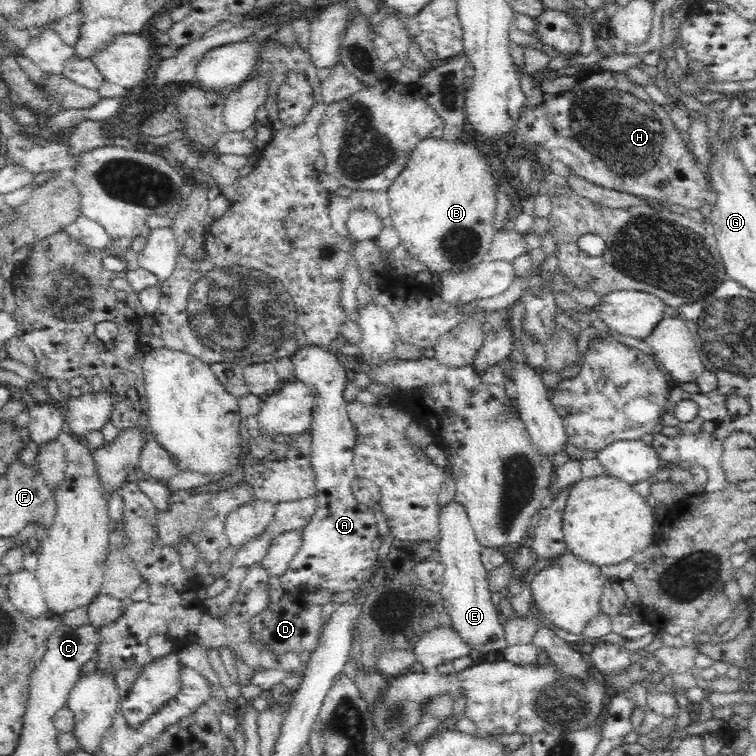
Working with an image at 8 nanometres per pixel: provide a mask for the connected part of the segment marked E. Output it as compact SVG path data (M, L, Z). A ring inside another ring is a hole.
M455 499L452 504L439 508L439 542L434 551L440 555L440 563L445 567L441 596L446 611L450 613L450 627L468 643L474 655L497 650L502 652L507 646L504 627L498 621L499 608L490 598L492 592L488 588L486 571L482 563L481 550L483 546L478 542L474 529L470 524L468 513Z

